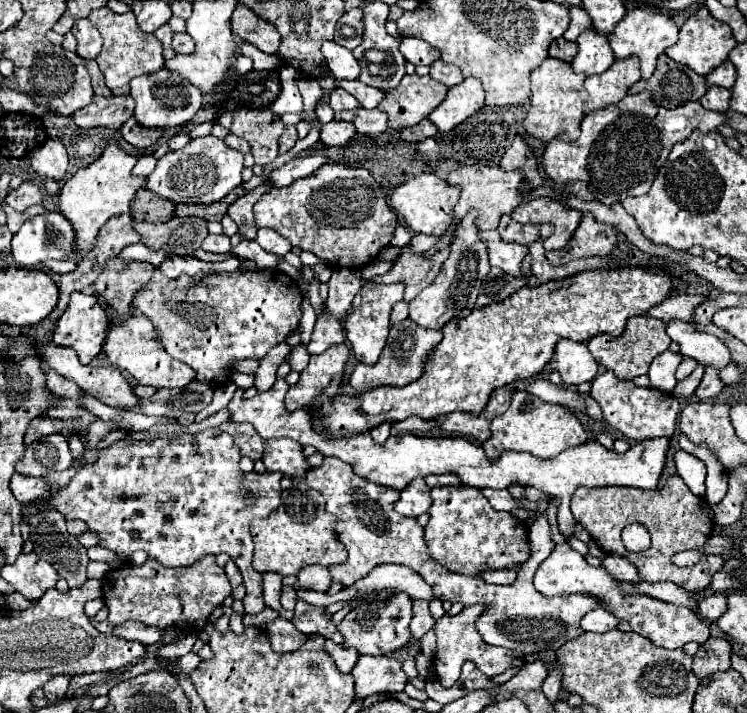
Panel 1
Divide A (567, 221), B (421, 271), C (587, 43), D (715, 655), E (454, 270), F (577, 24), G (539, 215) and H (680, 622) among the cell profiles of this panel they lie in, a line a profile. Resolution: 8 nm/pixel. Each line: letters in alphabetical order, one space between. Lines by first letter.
A G
B
C
D
E
F
H

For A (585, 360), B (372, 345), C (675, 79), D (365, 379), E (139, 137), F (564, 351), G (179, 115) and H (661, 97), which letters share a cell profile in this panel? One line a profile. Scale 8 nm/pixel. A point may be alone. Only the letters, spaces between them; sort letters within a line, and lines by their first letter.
A F
B
C H
D
E
G

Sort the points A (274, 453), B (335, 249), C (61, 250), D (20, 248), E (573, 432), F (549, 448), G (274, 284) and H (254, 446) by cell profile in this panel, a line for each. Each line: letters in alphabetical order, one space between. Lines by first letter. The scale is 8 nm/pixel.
A
B
C D
E F
G
H

